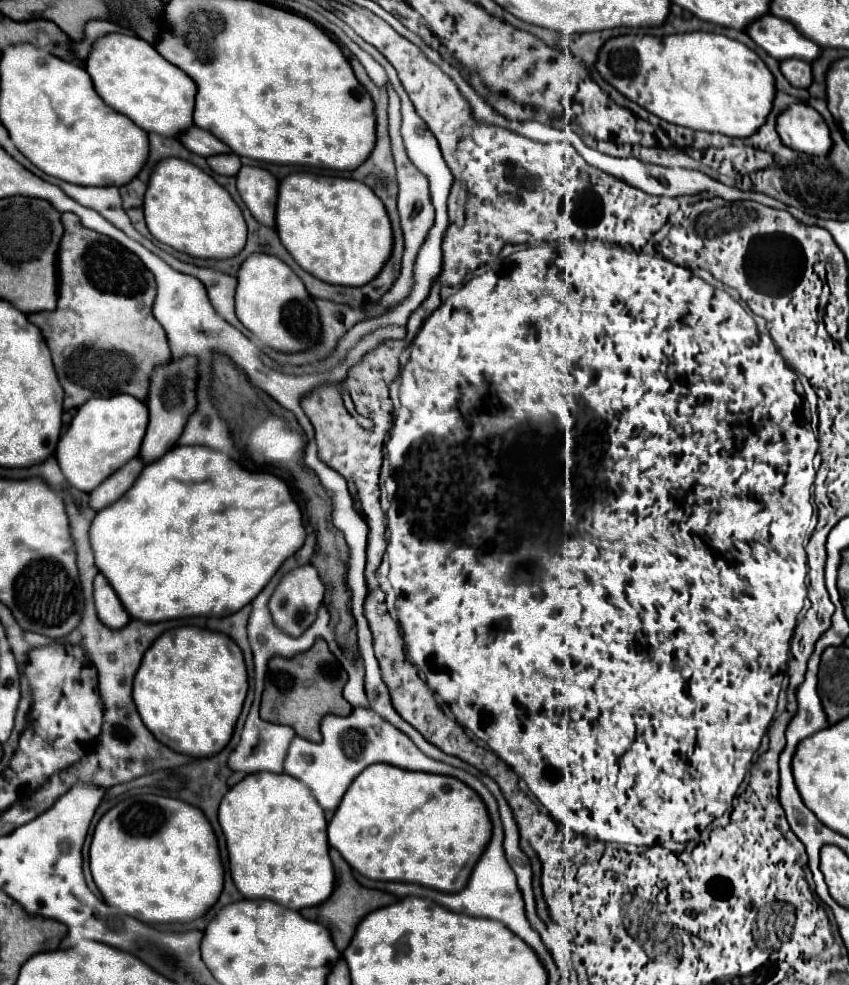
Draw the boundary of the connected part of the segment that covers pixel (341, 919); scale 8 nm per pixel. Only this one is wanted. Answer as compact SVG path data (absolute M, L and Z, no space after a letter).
M330 849L330 857L332 857L332 863L334 863L334 871L336 871L336 889L334 889L332 897L328 897L328 901L324 901L320 907L306 909L306 911L304 911L304 917L314 919L316 923L320 923L320 925L324 925L326 929L330 929L332 941L334 941L336 949L342 953L342 951L348 947L350 939L354 937L356 925L362 921L362 917L368 915L370 911L378 909L378 907L396 903L396 897L390 895L390 893L384 893L384 891L366 889L366 887L358 885L358 881L354 879L354 875L352 875L352 871L350 871L350 865L340 857L340 853L338 853L336 849Z

